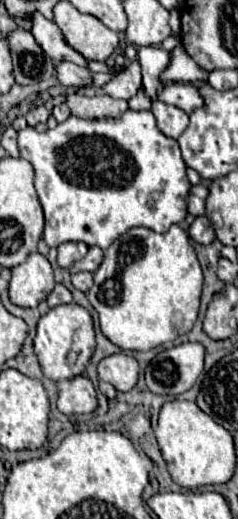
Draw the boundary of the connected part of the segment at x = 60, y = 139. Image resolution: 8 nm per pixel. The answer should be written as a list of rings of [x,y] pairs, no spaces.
[[[127,110],[119,118],[85,120],[69,116],[47,132],[35,132],[27,126],[19,130],[21,158],[31,162],[35,170],[35,190],[45,214],[43,240],[47,246],[59,246],[63,242],[85,242],[87,246],[107,248],[113,240],[135,226],[145,226],[155,232],[165,232],[169,226],[179,224],[187,214],[189,180],[185,174],[185,162],[181,158],[177,140],[167,138],[157,130],[155,118],[149,110]]]

